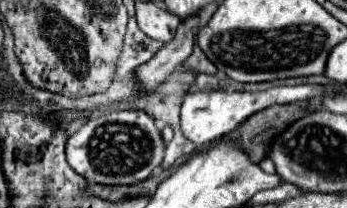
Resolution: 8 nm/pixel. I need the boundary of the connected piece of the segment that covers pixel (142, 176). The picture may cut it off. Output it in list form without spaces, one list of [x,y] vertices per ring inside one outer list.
[[[111,111],[89,119],[75,131],[65,145],[69,165],[89,183],[103,185],[135,185],[145,181],[157,167],[163,165],[165,141],[155,125],[155,119],[145,111]]]

